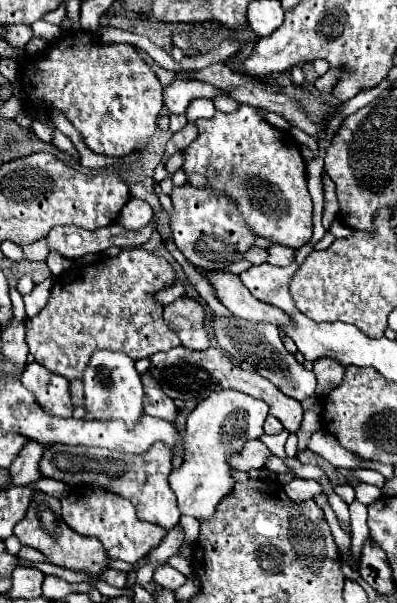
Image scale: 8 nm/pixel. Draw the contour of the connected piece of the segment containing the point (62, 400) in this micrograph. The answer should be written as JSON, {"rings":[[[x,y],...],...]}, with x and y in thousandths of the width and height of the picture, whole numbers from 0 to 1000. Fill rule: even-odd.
{"rings":[[[76,602],[60,609],[60,619],[50,625],[55,638],[76,645],[101,675],[141,692],[176,692],[186,682],[186,672],[176,665],[171,652],[171,629],[111,612],[101,602]],[[146,678],[166,678],[166,688],[151,688]]]}

